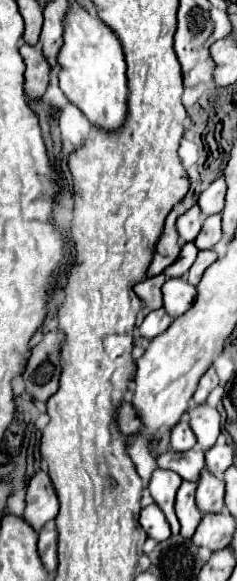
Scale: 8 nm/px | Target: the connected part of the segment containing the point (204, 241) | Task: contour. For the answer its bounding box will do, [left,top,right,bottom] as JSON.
[195,214,221,250]

